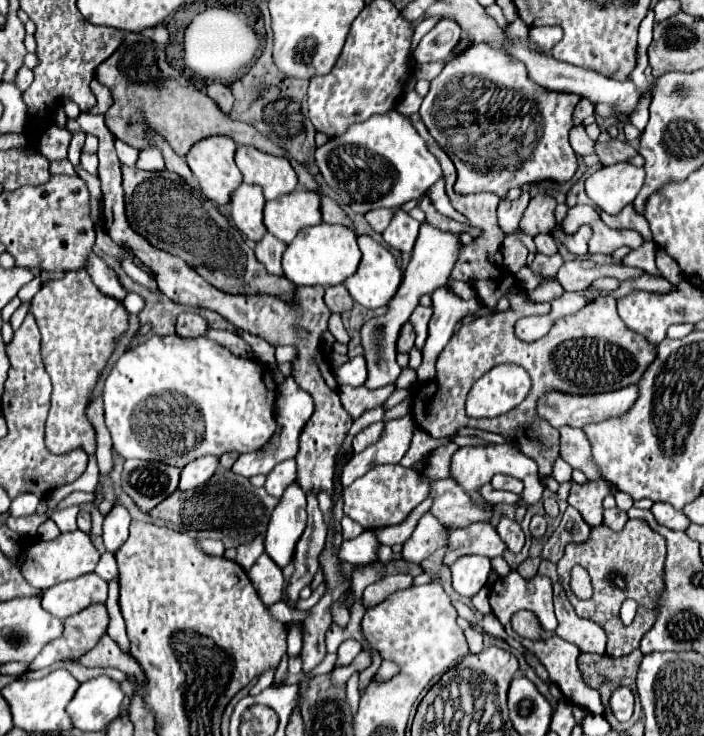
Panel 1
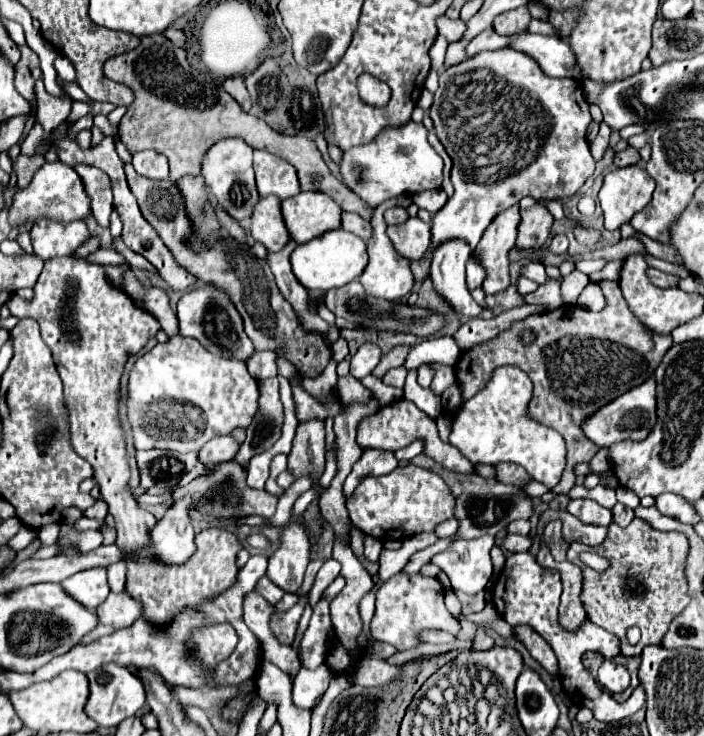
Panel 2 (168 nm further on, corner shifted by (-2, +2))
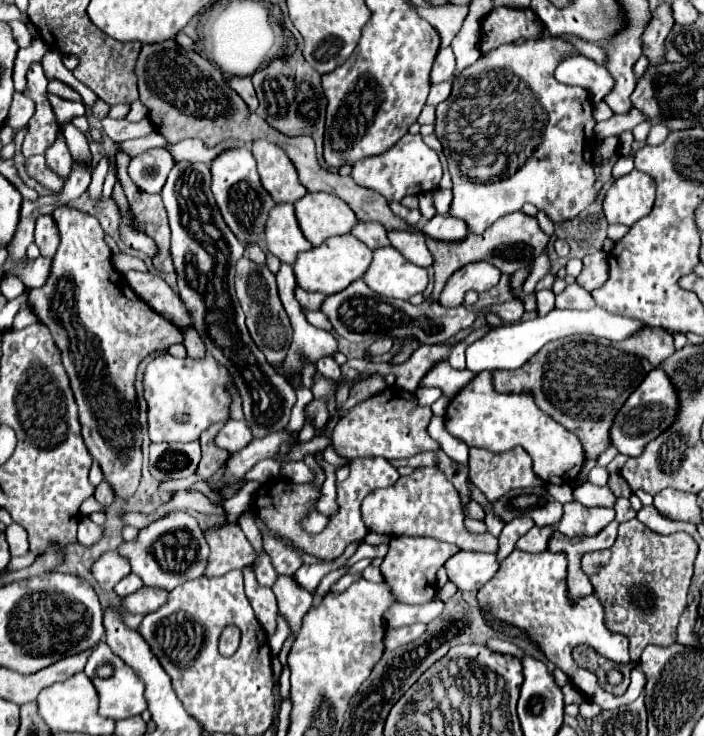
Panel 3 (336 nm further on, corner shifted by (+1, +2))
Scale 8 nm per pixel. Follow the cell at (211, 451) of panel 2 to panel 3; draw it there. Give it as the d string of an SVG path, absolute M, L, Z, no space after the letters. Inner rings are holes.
M228 420L224 424L224 428L216 434L214 444L230 454L234 454L236 450L242 450L244 446L248 446L248 442L252 440L252 434L246 426L246 422L236 422L236 420Z

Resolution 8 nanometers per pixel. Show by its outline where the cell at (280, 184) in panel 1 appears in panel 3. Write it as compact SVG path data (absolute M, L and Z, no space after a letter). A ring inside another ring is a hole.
M256 140L252 144L252 154L258 162L262 186L274 202L296 202L296 198L306 194L306 188L298 180L296 168L282 148L268 140Z

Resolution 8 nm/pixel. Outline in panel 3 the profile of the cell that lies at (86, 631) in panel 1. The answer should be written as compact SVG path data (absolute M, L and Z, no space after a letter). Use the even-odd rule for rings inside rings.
M142 586L138 592L122 598L122 610L126 614L150 614L158 610L168 600L168 592L162 588Z

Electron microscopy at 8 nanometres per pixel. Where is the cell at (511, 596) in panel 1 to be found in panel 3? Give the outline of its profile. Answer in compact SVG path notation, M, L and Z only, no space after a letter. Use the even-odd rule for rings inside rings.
M514 550L500 564L492 582L488 582L478 592L478 602L480 606L490 606L490 614L494 618L504 620L516 628L522 628L534 642L538 642L546 658L552 664L556 664L590 702L598 704L602 710L616 710L620 706L628 706L644 690L646 678L640 670L634 670L630 688L626 690L624 696L612 696L610 692L600 688L594 674L580 668L572 660L572 650L574 646L580 646L580 644L592 646L604 658L610 658L620 664L630 662L630 656L628 656L628 638L606 630L602 622L602 606L594 594L590 594L588 598L582 598L576 604L572 604L566 598L566 564L568 560L564 554L554 554L554 552L528 554L528 552Z

